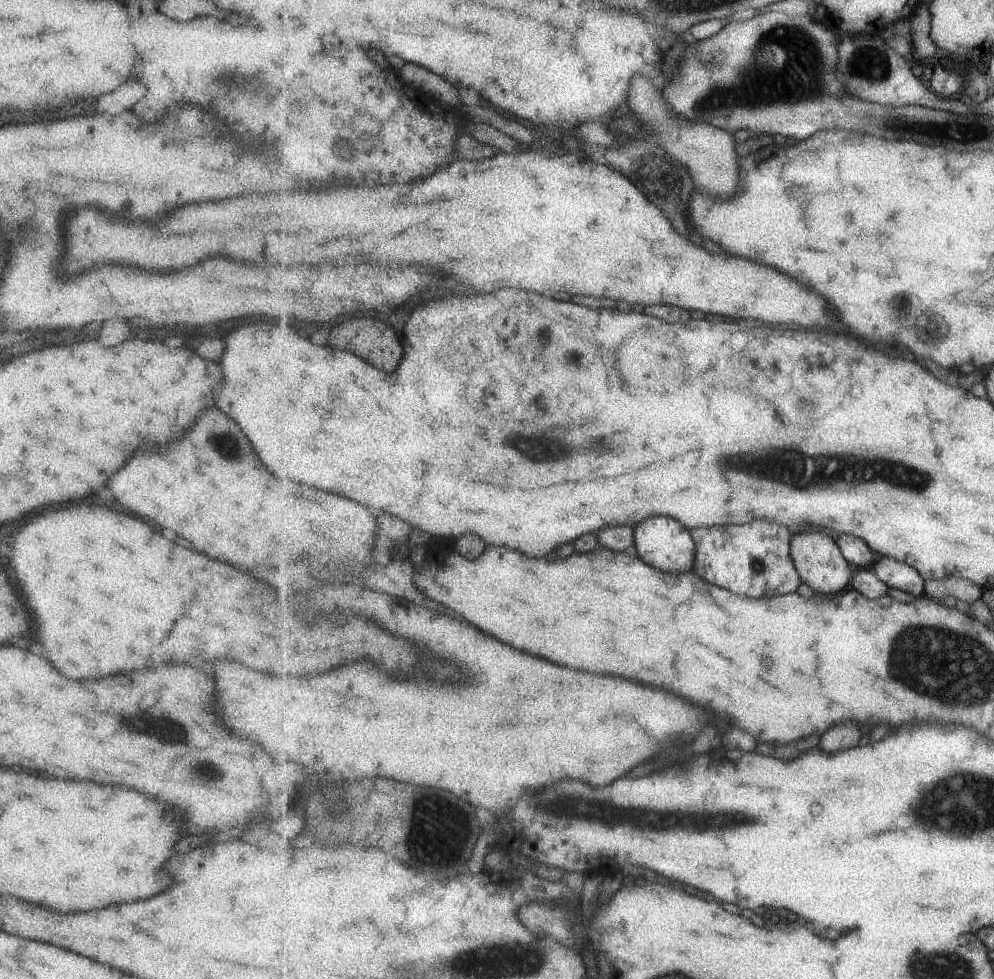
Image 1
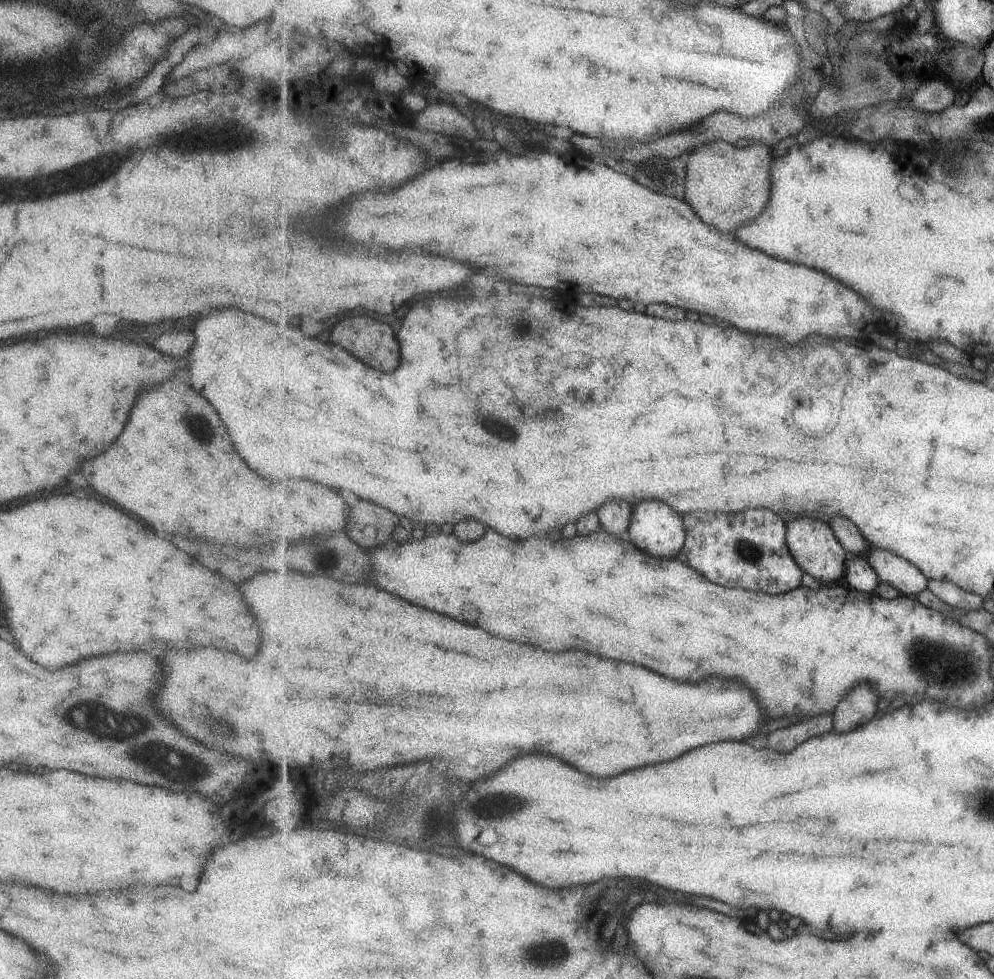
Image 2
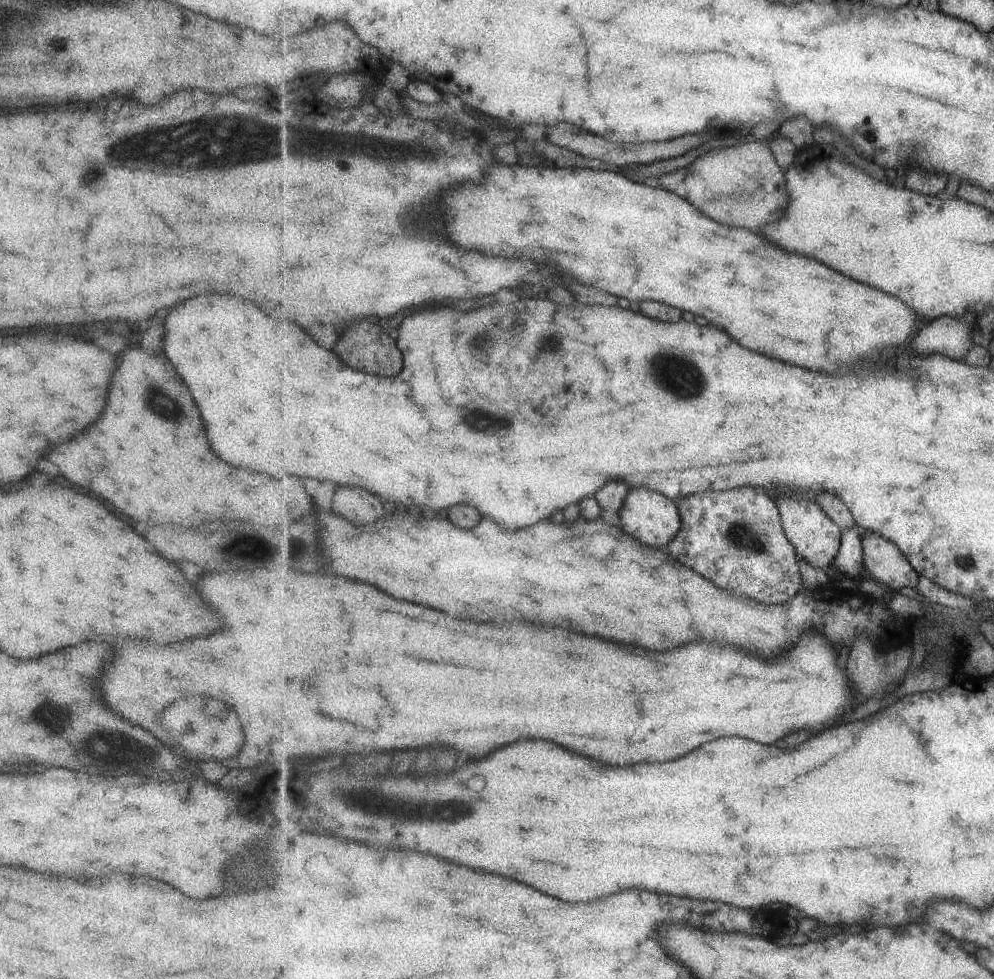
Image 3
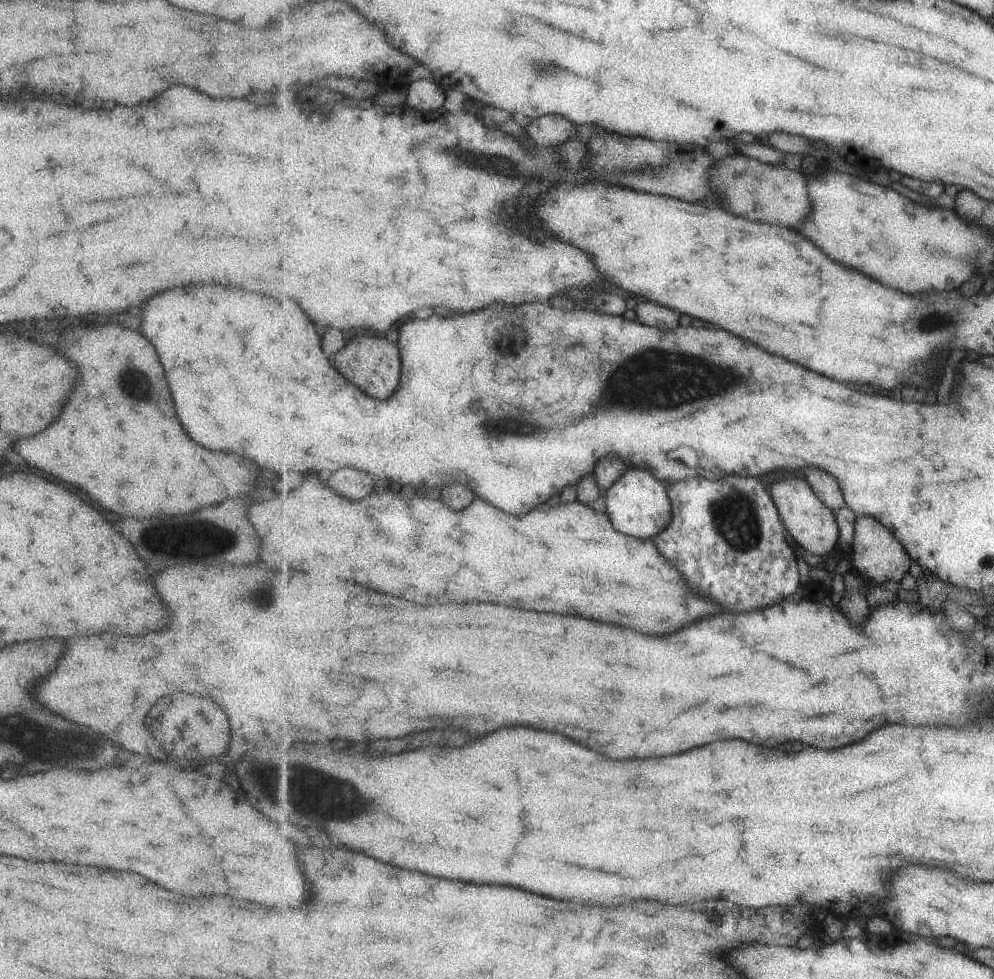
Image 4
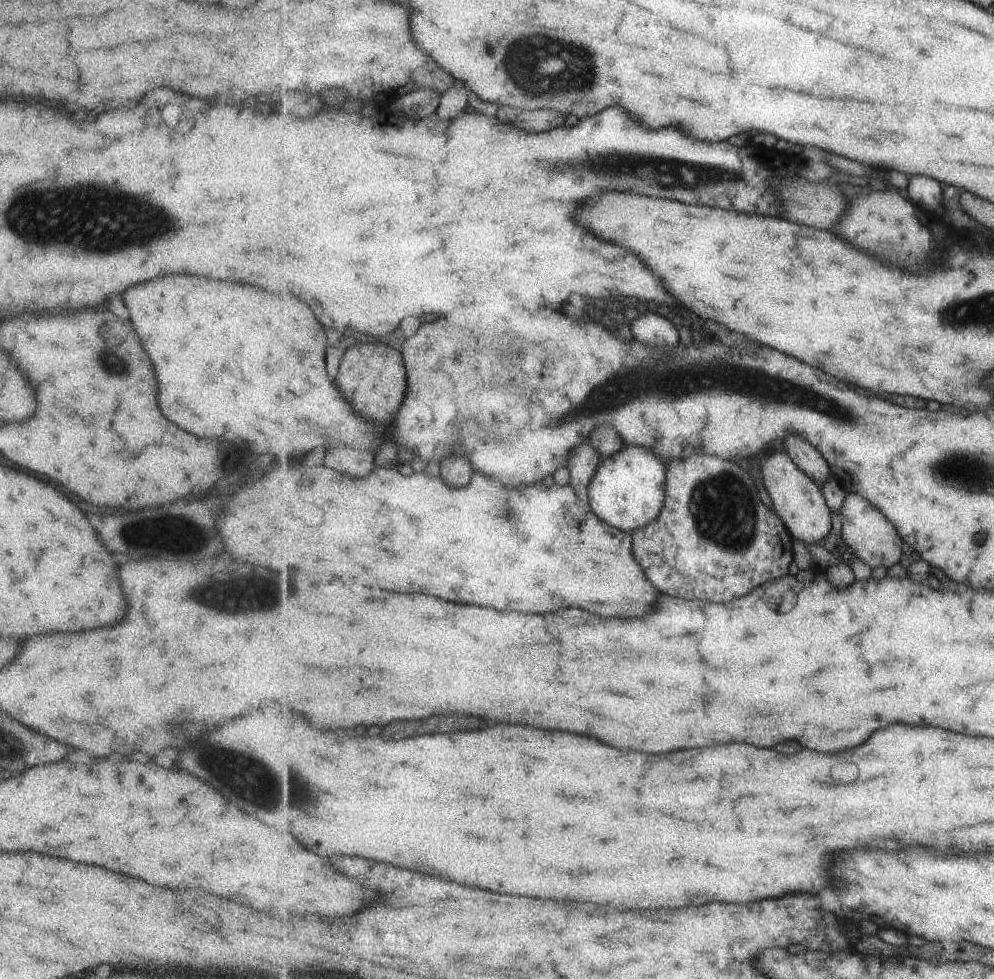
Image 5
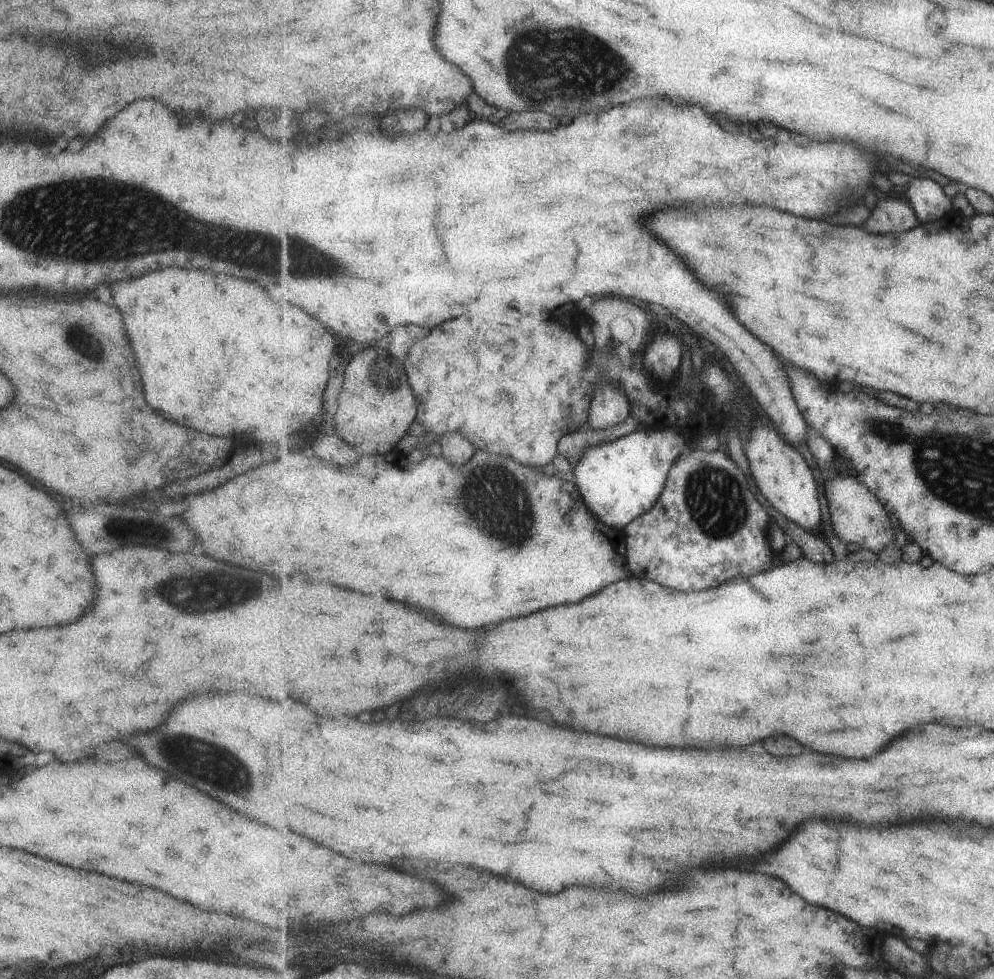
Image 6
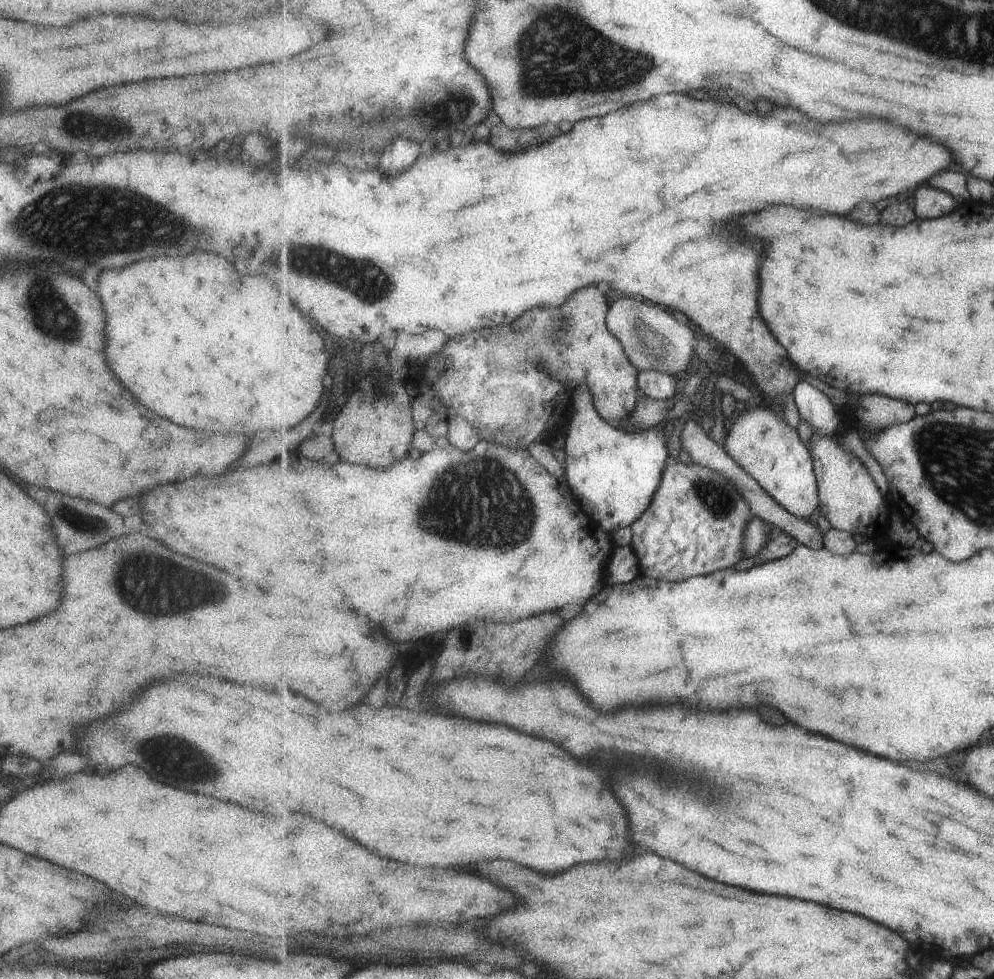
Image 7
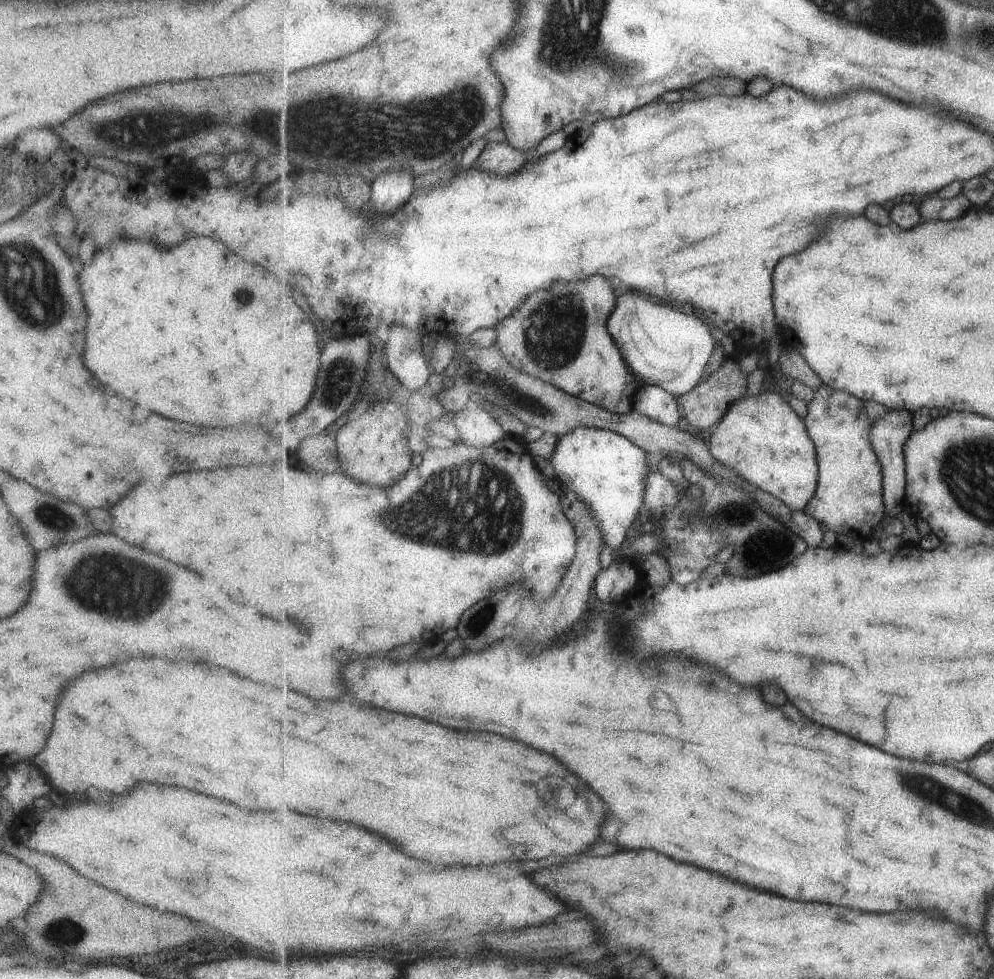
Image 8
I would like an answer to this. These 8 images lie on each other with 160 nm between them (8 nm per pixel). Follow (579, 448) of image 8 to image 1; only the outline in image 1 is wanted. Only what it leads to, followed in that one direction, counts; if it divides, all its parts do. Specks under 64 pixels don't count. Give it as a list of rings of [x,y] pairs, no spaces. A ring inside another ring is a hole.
[[[650,516],[634,528],[636,548],[641,558],[665,572],[693,572],[697,556],[697,542],[682,522],[670,516]]]

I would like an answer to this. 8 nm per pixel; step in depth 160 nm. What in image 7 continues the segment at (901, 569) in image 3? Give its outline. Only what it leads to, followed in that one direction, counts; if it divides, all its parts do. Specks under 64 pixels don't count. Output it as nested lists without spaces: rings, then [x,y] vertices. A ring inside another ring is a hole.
[[[816,431],[809,446],[814,458],[820,492],[820,506],[817,513],[824,515],[830,521],[831,528],[864,535],[865,538],[886,532],[890,522],[888,502],[883,498],[873,476],[861,464],[861,460],[845,452],[837,444],[837,437],[821,435]]]

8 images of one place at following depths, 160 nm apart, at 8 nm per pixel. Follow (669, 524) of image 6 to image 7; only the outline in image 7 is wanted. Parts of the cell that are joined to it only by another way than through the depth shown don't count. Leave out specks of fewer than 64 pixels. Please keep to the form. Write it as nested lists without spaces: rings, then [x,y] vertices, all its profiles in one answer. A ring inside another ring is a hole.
[[[670,462],[664,470],[653,504],[635,521],[631,528],[631,546],[637,555],[640,572],[646,577],[679,582],[699,574],[713,574],[739,564],[745,554],[745,528],[753,517],[751,507],[732,482],[719,471],[691,462]]]

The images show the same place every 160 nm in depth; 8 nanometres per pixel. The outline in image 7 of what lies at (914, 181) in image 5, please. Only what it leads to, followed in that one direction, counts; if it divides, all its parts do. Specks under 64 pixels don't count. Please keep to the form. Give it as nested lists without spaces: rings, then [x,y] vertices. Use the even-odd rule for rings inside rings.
[[[919,186],[915,194],[915,204],[917,206],[917,216],[921,218],[939,218],[945,214],[951,214],[959,204],[955,195],[935,187]]]

